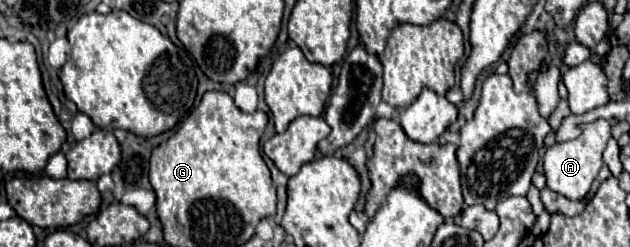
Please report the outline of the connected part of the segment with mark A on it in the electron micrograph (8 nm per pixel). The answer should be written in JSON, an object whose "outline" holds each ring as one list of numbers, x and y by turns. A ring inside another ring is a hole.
{"outline":[[599,119,599,121,593,121,591,125,583,125,583,133,577,139,567,141,567,143,555,143,551,149,547,149,543,157,547,187,571,201,583,199,603,167,601,153,609,137,611,137,611,125,605,119]]}

